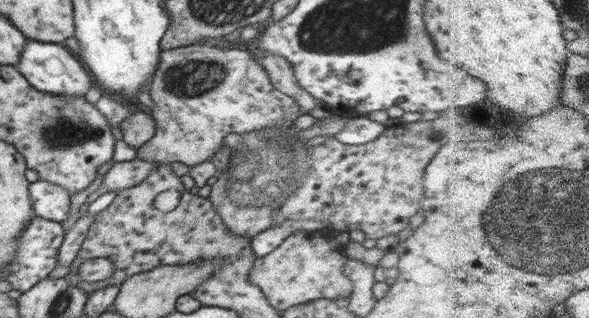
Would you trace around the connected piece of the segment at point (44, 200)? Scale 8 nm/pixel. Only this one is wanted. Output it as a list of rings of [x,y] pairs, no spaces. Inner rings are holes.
[[[38,180],[29,183],[28,191],[36,216],[60,223],[68,219],[70,195],[63,187]]]

